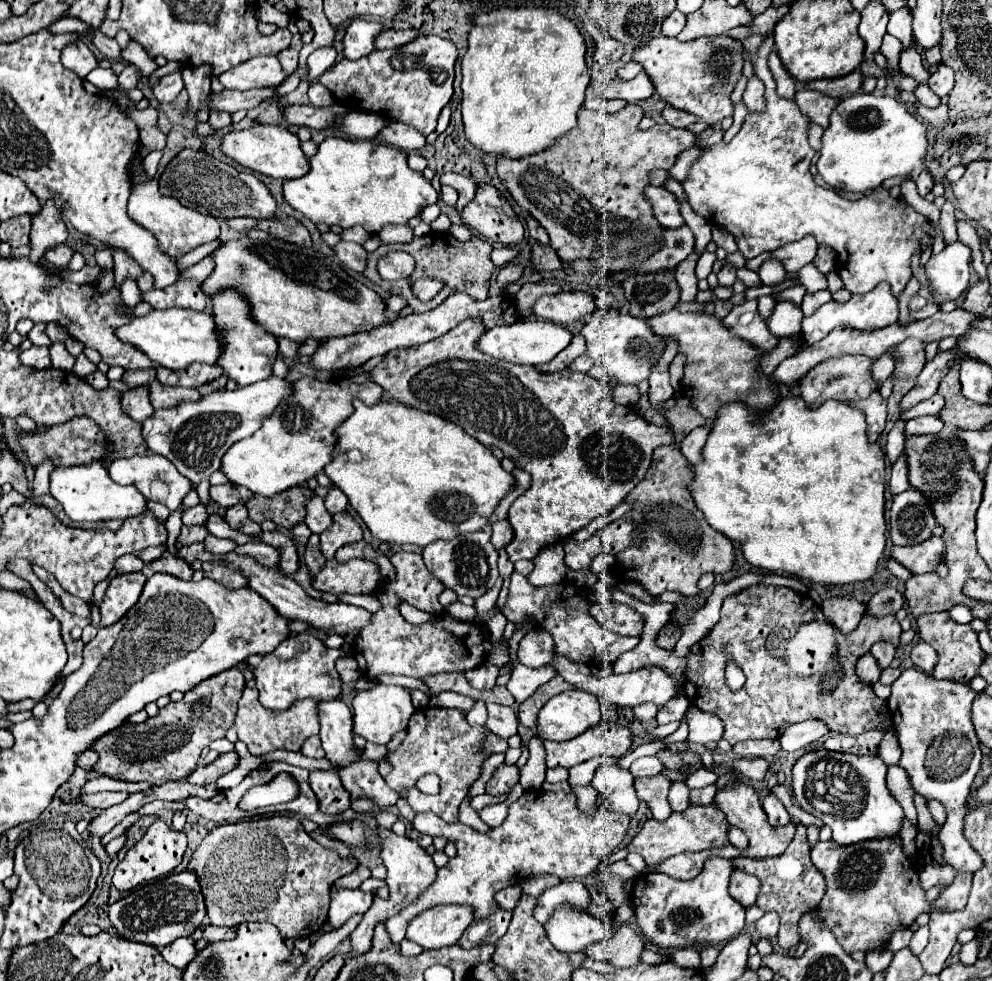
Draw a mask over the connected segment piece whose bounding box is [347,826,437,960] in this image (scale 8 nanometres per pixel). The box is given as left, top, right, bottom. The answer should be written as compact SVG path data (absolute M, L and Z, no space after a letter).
M379 826L377 830L379 830L379 844L381 844L379 856L381 856L381 860L383 860L383 864L387 868L385 882L387 882L387 886L391 890L391 896L387 900L375 900L373 906L365 912L363 920L359 922L359 926L349 934L351 950L347 954L347 960L365 954L371 948L371 936L373 936L375 924L379 920L387 920L387 918L395 916L395 912L399 912L407 904L415 902L415 898L419 896L419 892L423 892L427 886L431 886L433 880L435 880L435 876L437 876L437 868L435 868L431 856L415 840L411 840L409 836L399 836L393 830L387 830L383 826Z

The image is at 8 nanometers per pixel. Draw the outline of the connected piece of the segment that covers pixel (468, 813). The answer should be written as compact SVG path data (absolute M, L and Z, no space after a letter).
M468 795L464 798L459 807L459 822L471 828L475 828L475 830L479 830L479 832L487 832L489 826L477 816L477 812L471 808L470 801L467 797Z

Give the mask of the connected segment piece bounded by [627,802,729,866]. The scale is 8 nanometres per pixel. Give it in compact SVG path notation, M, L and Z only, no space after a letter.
M711 802L707 806L689 806L685 812L673 812L667 820L657 822L657 820L647 820L641 828L641 832L629 842L627 850L637 852L645 858L647 866L657 866L663 860L683 854L683 852L701 852L701 850L711 850L719 846L729 844L729 822L723 812L719 812L717 804Z

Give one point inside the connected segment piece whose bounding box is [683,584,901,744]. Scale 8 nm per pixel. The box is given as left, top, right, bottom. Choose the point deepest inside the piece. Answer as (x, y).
(762, 627)

